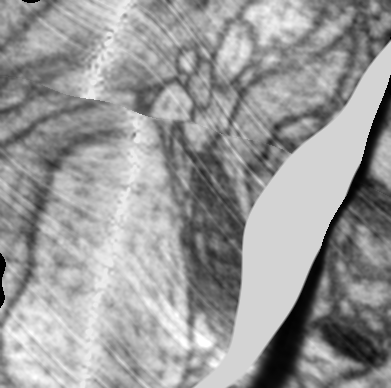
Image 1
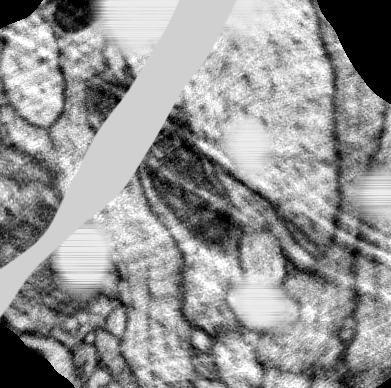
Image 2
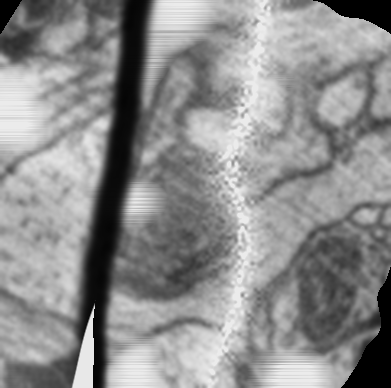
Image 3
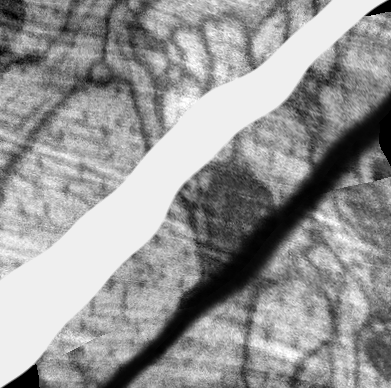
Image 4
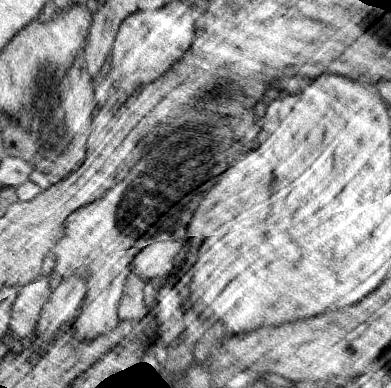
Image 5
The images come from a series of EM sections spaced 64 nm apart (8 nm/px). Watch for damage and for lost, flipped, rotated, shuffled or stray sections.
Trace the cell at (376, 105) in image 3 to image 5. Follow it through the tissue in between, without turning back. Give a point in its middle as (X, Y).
(26, 311)

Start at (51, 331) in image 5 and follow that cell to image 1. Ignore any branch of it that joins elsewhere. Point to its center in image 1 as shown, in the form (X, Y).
(234, 54)

